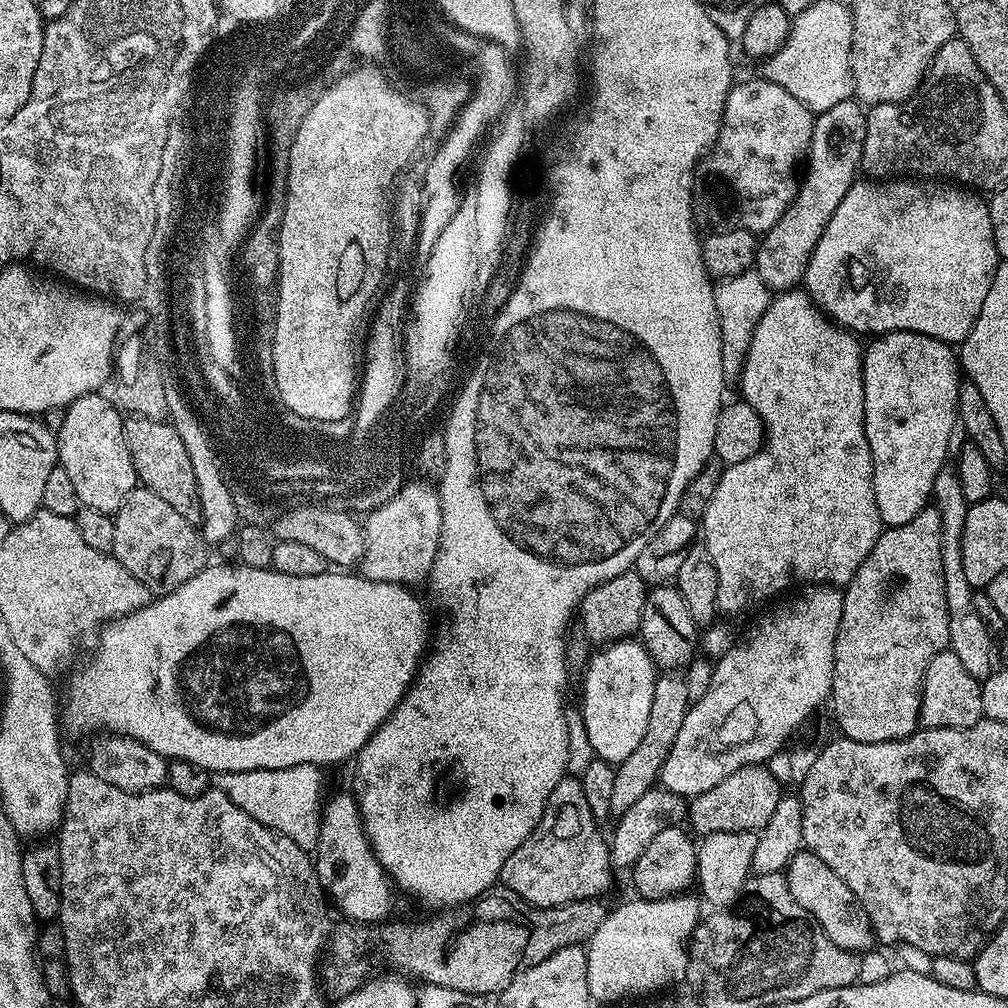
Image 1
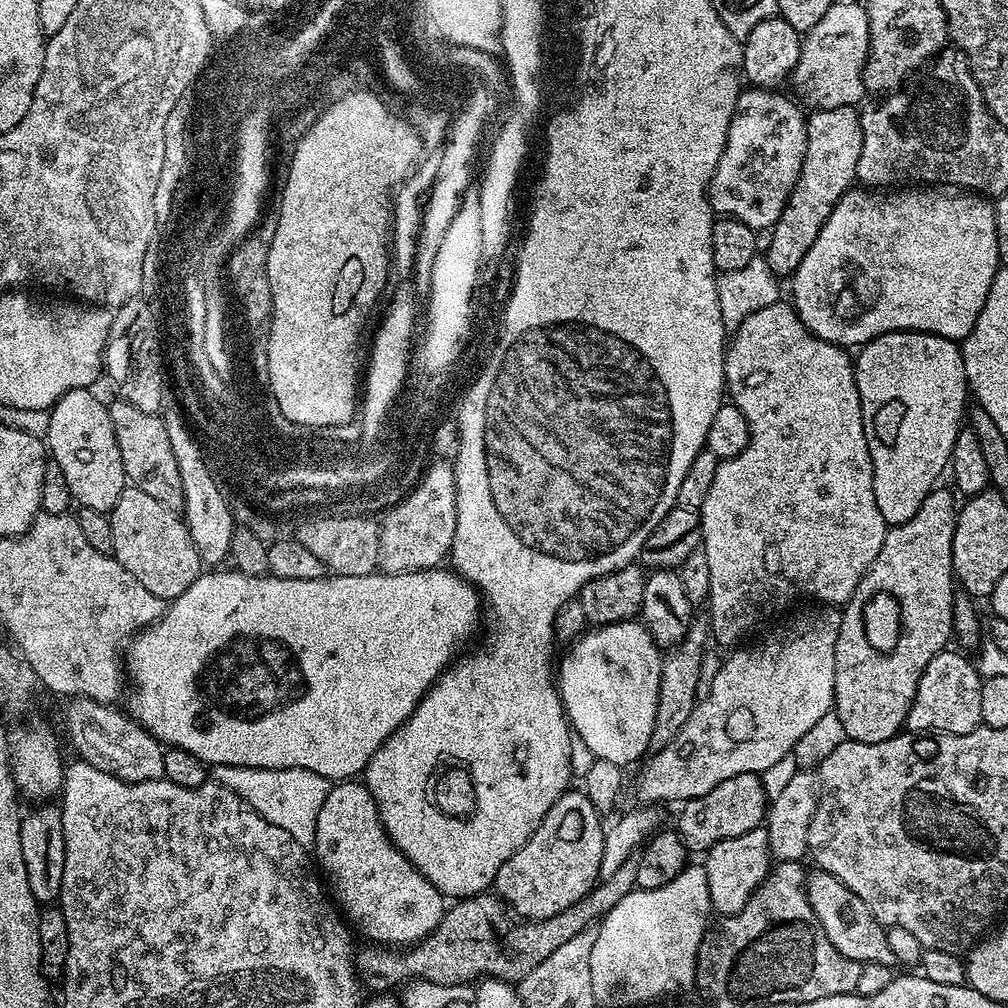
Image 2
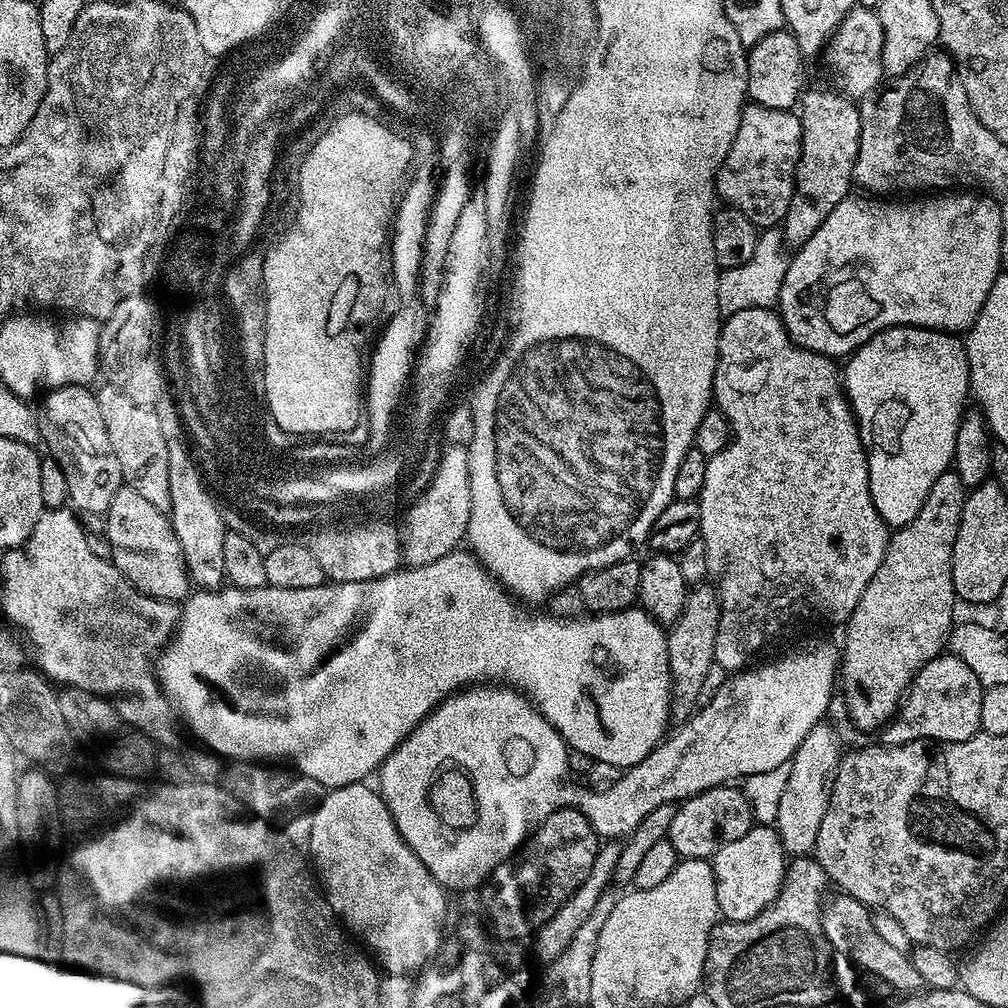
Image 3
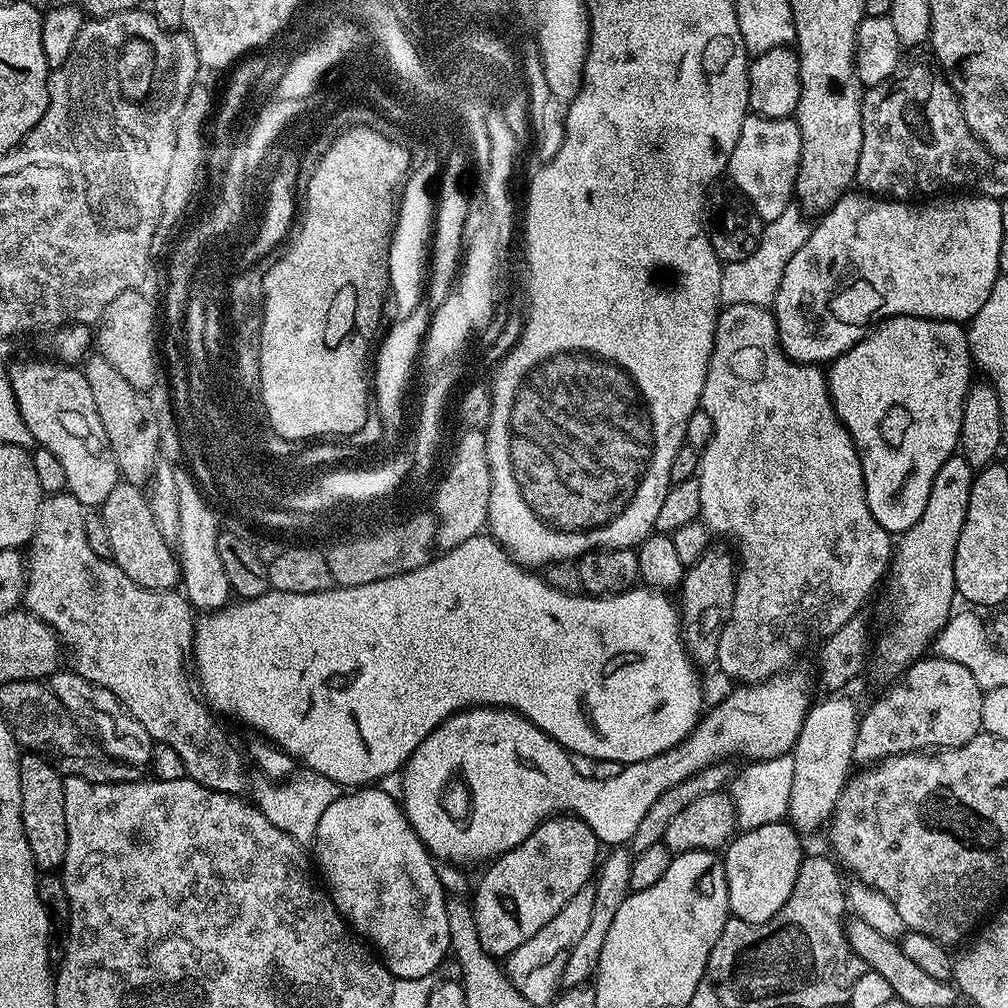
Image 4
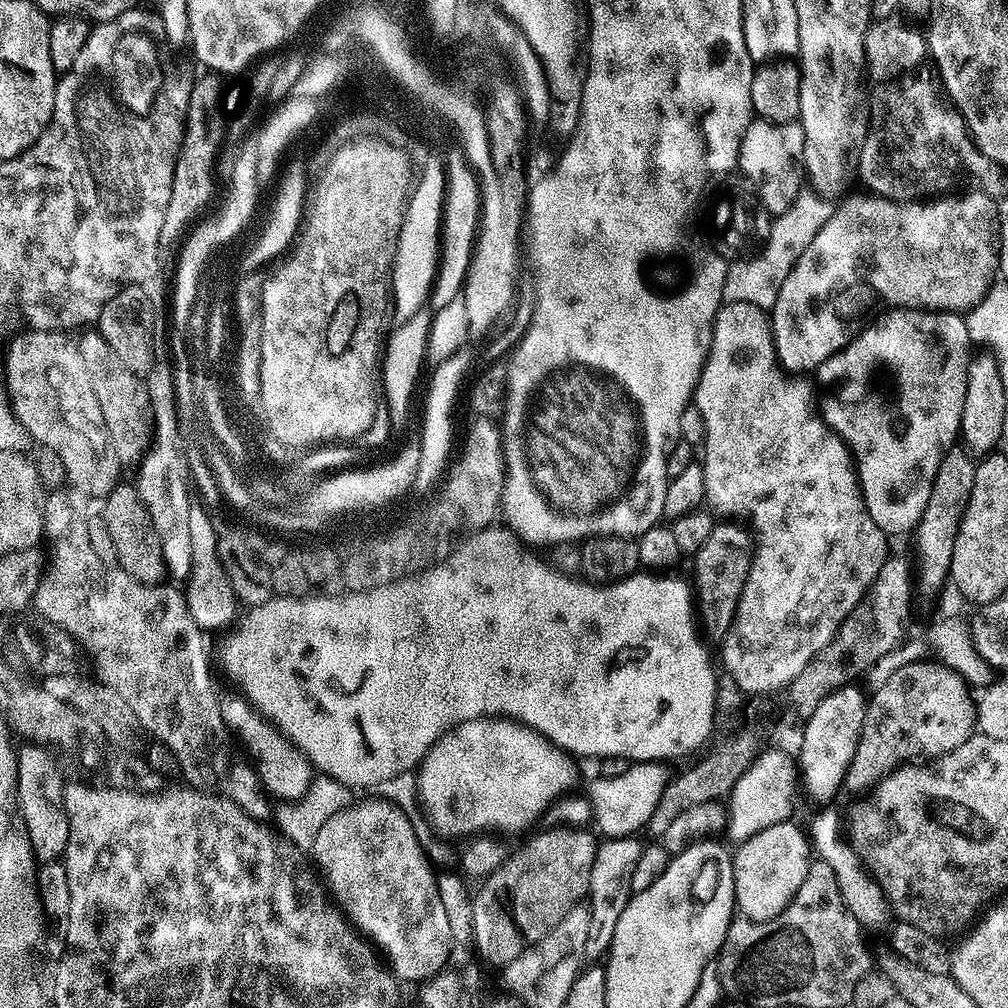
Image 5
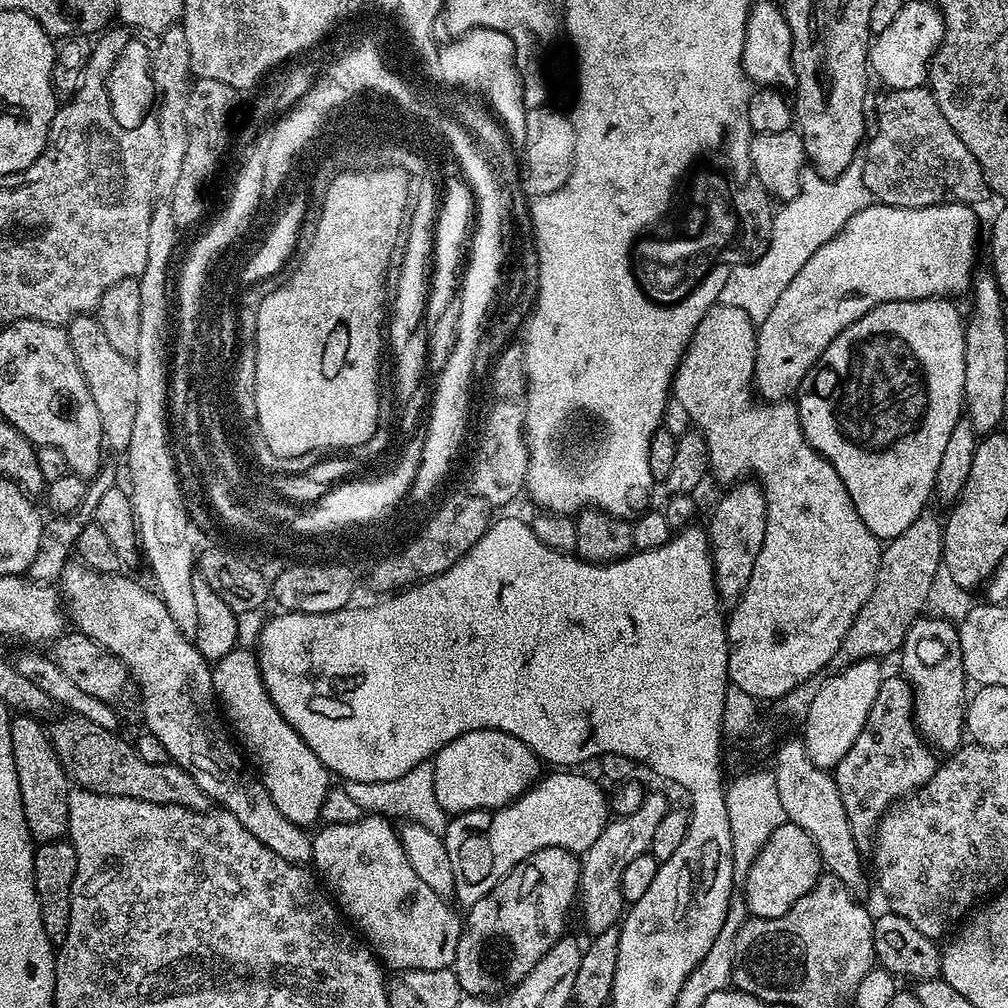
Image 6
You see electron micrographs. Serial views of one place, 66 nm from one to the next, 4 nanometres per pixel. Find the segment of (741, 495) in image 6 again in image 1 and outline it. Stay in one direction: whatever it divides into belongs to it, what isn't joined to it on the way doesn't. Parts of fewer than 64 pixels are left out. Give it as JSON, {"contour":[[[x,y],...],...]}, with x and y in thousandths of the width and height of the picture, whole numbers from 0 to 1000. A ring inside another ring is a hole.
{"contour":[[[659,665],[652,670],[649,696],[645,696],[645,712],[641,716],[641,728],[637,728],[637,736],[633,736],[629,748],[610,759],[609,781],[605,787],[605,804],[608,808],[625,804],[625,800],[629,800],[629,796],[633,796],[637,788],[652,781],[655,761],[661,756],[661,748],[665,748],[665,740],[669,740],[669,732],[673,732],[673,724],[683,707],[685,695],[681,683],[682,674],[674,666]]]}

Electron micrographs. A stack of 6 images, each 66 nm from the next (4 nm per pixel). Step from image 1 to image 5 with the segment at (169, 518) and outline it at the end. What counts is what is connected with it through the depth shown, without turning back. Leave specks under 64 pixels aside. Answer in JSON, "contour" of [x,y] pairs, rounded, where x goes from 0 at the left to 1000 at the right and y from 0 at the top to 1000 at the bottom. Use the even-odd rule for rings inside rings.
{"contour":[[[116,479],[101,496],[103,500],[101,511],[105,518],[105,526],[109,526],[109,534],[113,538],[115,560],[137,577],[150,580],[160,578],[164,574],[165,564],[155,528],[151,525],[147,507],[137,490],[134,479],[123,479]]]}

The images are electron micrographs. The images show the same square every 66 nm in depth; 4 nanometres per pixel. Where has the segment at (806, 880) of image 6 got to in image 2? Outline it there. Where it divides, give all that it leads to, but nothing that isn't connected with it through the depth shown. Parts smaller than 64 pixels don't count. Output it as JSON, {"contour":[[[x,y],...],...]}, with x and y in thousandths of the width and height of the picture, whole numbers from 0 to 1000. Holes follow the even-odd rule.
{"contour":[[[761,820],[740,823],[740,827],[732,827],[732,831],[720,831],[720,835],[712,835],[702,842],[697,853],[696,860],[700,867],[700,879],[704,879],[707,906],[715,910],[732,907],[752,878],[762,870],[768,857],[766,844],[762,842]]]}

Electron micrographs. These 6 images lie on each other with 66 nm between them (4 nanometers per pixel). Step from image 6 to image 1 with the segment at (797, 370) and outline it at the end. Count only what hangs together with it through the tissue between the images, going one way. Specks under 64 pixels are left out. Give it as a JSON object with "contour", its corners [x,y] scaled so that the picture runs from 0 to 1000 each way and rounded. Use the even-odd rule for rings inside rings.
{"contour":[[[885,177],[880,181],[850,181],[831,200],[831,208],[827,208],[827,216],[823,216],[823,224],[812,236],[812,244],[804,252],[804,260],[800,264],[800,272],[796,279],[797,289],[806,296],[806,301],[821,314],[822,317],[840,325],[846,331],[862,329],[862,334],[876,333],[878,329],[910,329],[919,331],[937,341],[951,343],[962,331],[970,312],[974,308],[974,300],[978,300],[978,292],[982,289],[982,280],[988,271],[990,255],[984,237],[986,228],[982,220],[979,201],[967,189],[955,185],[945,185],[940,181],[926,181],[921,177]]]}

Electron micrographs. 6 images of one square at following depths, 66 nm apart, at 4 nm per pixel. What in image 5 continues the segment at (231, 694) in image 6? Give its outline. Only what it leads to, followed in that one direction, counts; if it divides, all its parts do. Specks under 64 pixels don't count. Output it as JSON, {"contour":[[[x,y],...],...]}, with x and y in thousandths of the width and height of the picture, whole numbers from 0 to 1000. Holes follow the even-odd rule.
{"contour":[[[219,689],[218,703],[226,725],[236,731],[240,742],[240,737],[242,737],[241,745],[244,747],[245,753],[252,759],[258,770],[258,777],[261,778],[262,785],[266,787],[267,791],[278,796],[295,796],[301,793],[312,773],[310,757],[306,755],[301,744],[283,732],[278,727],[278,723],[241,689]]]}

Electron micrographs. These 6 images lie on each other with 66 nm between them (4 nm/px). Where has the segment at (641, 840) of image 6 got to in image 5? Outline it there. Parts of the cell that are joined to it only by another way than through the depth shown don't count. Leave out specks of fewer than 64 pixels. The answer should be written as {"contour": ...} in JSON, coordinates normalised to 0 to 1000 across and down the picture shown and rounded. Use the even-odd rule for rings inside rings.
{"contour":[[[630,828],[609,829],[596,832],[591,838],[589,857],[585,859],[585,875],[581,890],[585,907],[585,927],[582,928],[581,934],[583,946],[590,946],[590,944],[599,946],[606,940],[613,911],[617,911],[617,903],[621,903],[623,893],[629,887],[627,883],[629,855],[633,855],[633,847],[637,847],[639,842],[639,837],[631,832]]]}

